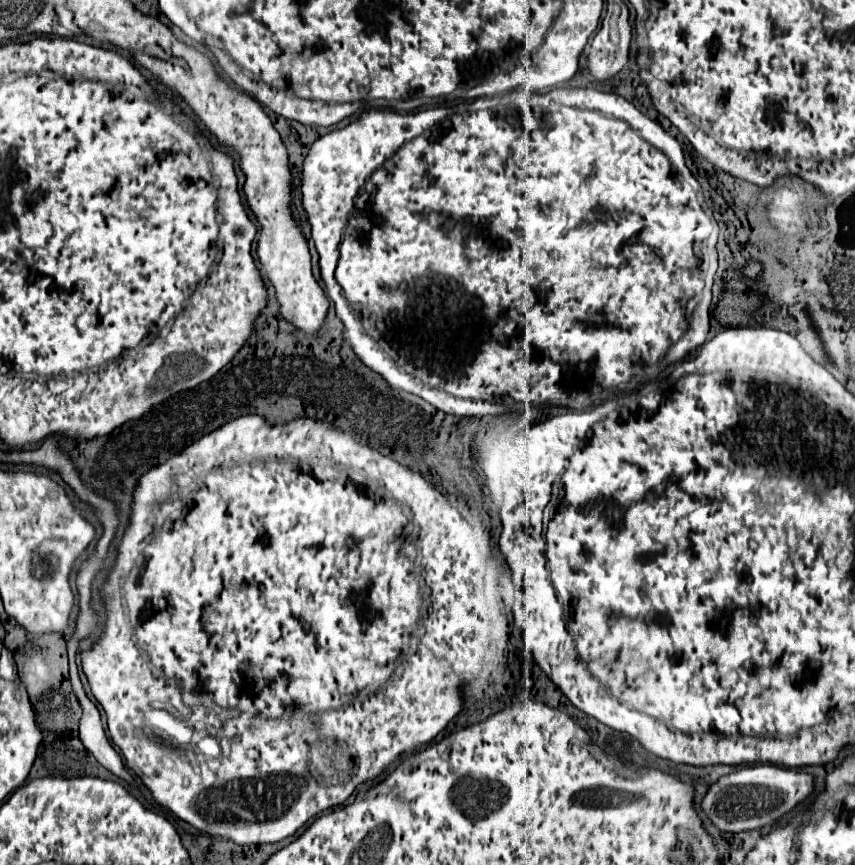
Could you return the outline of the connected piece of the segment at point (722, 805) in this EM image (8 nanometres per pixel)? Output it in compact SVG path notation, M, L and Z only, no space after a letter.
M773 764L741 766L741 770L721 776L703 796L701 810L721 832L755 830L777 822L785 812L793 810L813 790L813 776L799 770L785 770Z

